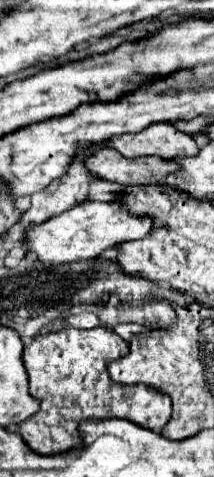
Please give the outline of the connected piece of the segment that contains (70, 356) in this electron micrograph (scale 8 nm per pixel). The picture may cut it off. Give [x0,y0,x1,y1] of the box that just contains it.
[20,327,172,455]

